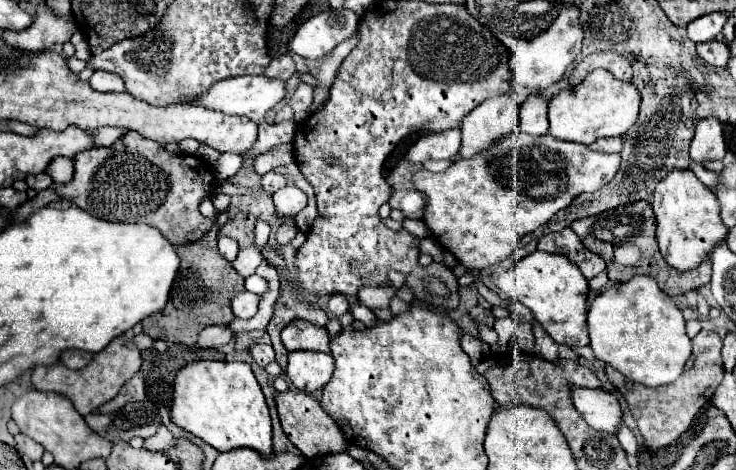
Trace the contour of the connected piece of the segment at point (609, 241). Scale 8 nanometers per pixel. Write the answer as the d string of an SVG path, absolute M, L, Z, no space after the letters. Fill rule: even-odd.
M645 200L627 204L627 206L619 206L615 210L607 210L597 216L575 220L571 224L571 228L575 230L575 234L581 238L581 242L591 252L595 252L597 256L601 256L607 262L611 282L627 282L629 278L643 274L643 276L655 278L659 288L663 292L667 292L669 296L681 296L681 294L687 294L691 290L697 290L697 288L709 284L711 260L705 260L699 268L689 270L685 274L677 272L673 266L665 264L665 260L659 252L659 246L655 242L655 214L651 210L651 204Z

